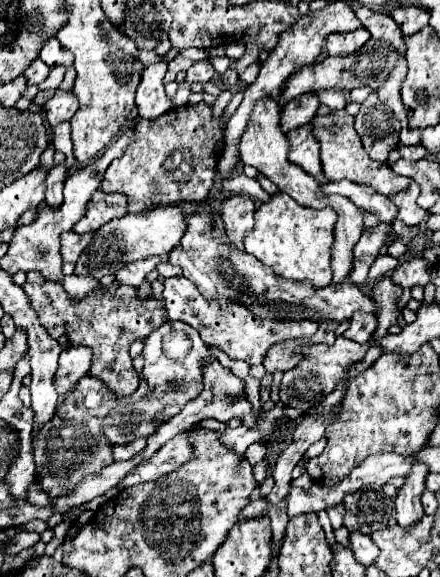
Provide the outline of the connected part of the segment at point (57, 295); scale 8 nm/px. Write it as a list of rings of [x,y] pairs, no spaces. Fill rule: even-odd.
[[[32,270],[28,272],[28,278],[24,282],[24,292],[28,296],[28,304],[38,314],[38,320],[48,330],[48,334],[58,338],[58,334],[66,334],[68,340],[74,346],[88,346],[92,348],[92,368],[90,374],[100,378],[116,396],[130,396],[136,392],[140,378],[138,372],[132,368],[132,358],[128,354],[128,348],[134,340],[148,336],[158,326],[164,324],[164,298],[162,298],[162,282],[152,284],[152,298],[140,300],[132,286],[112,286],[112,288],[96,288],[90,296],[82,298],[80,302],[74,302],[60,282],[52,282],[40,272]]]

